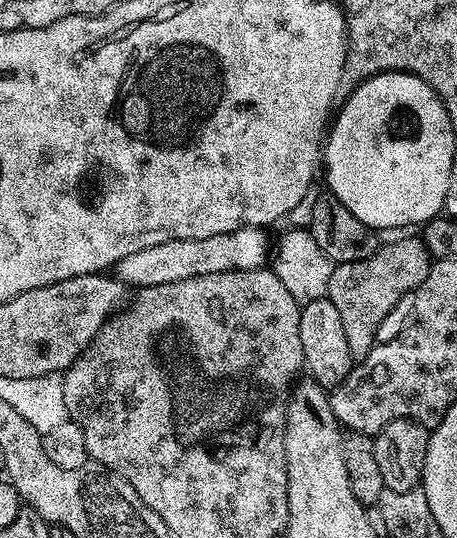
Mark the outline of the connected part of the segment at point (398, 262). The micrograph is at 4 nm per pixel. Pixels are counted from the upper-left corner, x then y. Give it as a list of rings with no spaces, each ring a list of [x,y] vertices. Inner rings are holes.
[[[419,237],[400,238],[377,254],[369,253],[357,262],[333,265],[326,297],[338,308],[342,328],[346,332],[346,344],[350,344],[350,356],[354,360],[364,358],[378,341],[376,333],[388,318],[388,313],[407,299],[426,280],[430,255]]]

